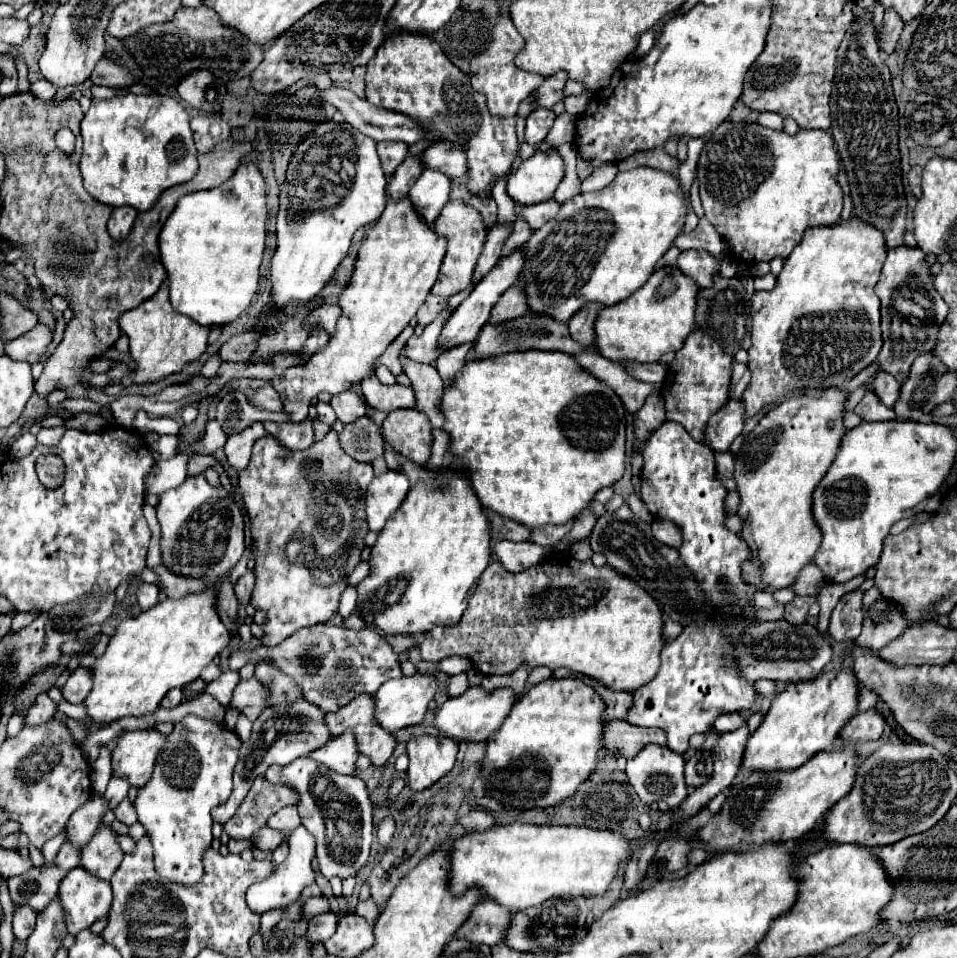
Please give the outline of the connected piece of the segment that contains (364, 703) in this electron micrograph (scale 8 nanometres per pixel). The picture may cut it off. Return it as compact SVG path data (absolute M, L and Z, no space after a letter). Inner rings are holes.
M361 695L353 699L347 707L337 713L325 715L325 725L329 727L329 737L335 739L345 731L353 731L357 741L357 751L371 759L373 767L383 767L395 749L395 739L389 731L383 731L373 721L373 699L371 695Z

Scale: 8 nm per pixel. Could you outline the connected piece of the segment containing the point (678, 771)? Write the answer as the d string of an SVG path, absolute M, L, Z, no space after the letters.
M647 745L635 759L627 761L627 777L645 805L651 805L655 801L665 801L671 809L675 809L687 797L683 767L685 759L681 755L675 755L673 751L667 751L667 747L661 745Z

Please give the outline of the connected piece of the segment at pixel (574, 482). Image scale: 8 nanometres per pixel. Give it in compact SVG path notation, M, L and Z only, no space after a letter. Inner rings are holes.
M515 351L515 353L505 353L499 357L483 357L483 359L467 361L465 367L453 377L453 381L445 385L445 391L439 401L439 409L445 417L445 425L441 429L449 435L449 453L457 459L455 467L459 473L467 475L481 505L489 507L491 511L499 513L505 519L513 519L525 525L527 529L535 529L543 525L563 525L575 519L575 515L579 515L579 511L583 511L583 507L591 503L593 495L599 489L609 487L623 477L623 471L625 471L625 419L623 419L625 407L609 385L605 385L603 381L587 373L583 367L579 367L575 357L571 355L553 353L553 351L551 353L549 351Z

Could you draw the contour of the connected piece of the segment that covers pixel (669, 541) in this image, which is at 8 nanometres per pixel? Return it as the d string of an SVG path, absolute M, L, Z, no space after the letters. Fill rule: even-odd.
M653 519L651 527L653 527L655 539L659 539L661 543L675 547L675 549L679 549L683 545L683 533L675 523L669 523L665 519Z

